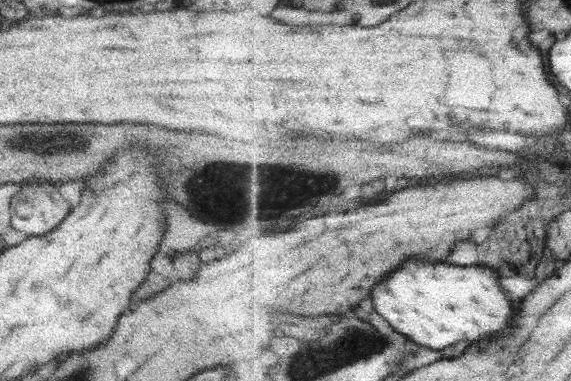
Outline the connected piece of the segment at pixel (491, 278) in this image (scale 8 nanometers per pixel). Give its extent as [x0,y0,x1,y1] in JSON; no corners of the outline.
[372,260,516,350]

